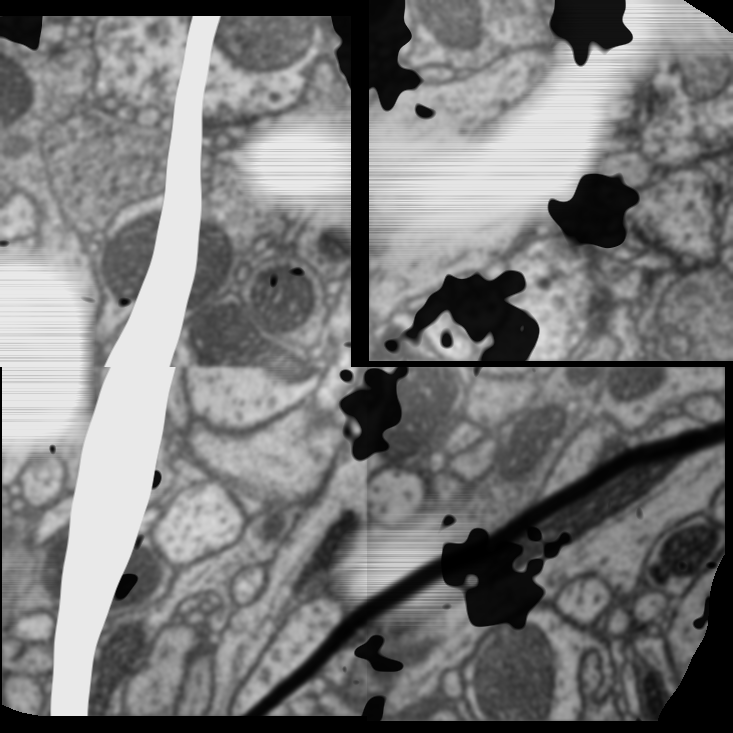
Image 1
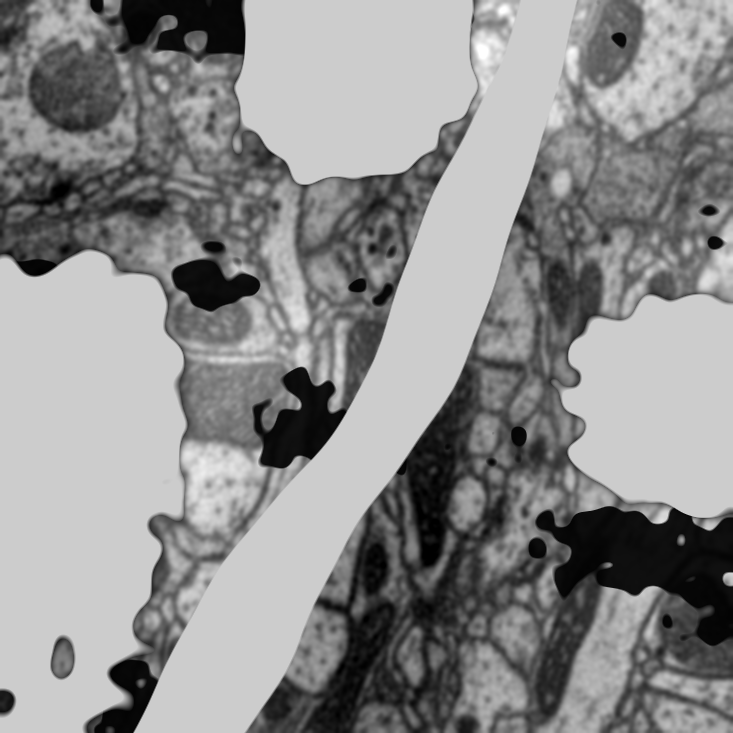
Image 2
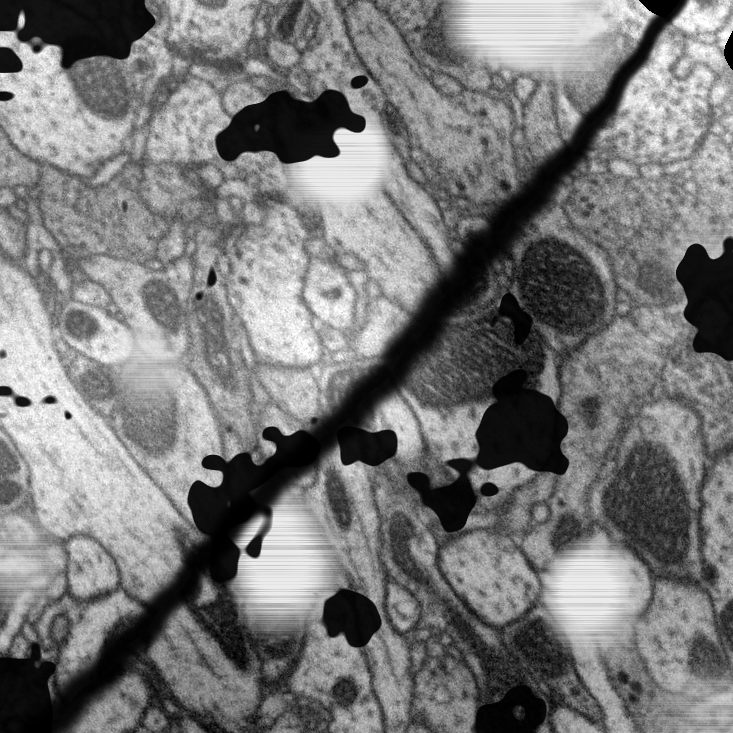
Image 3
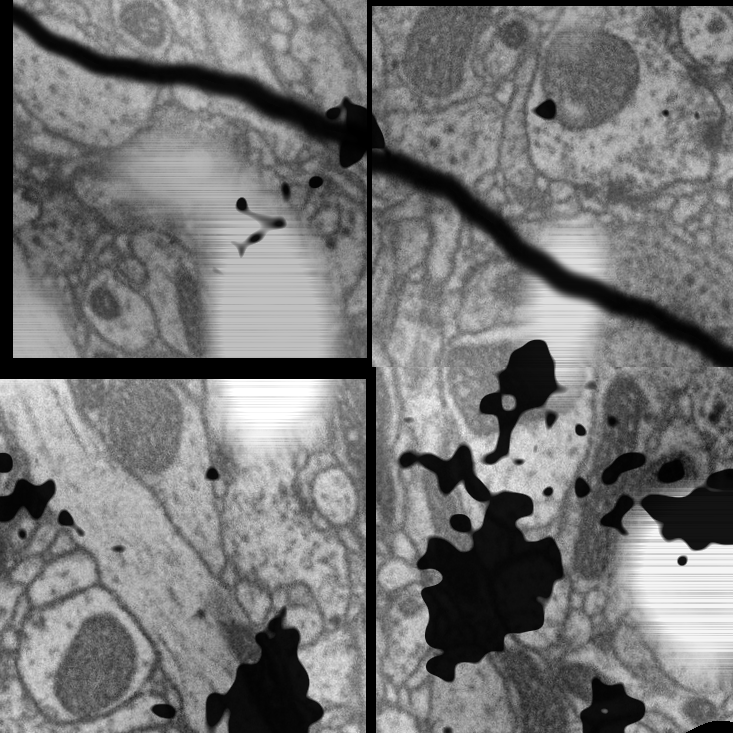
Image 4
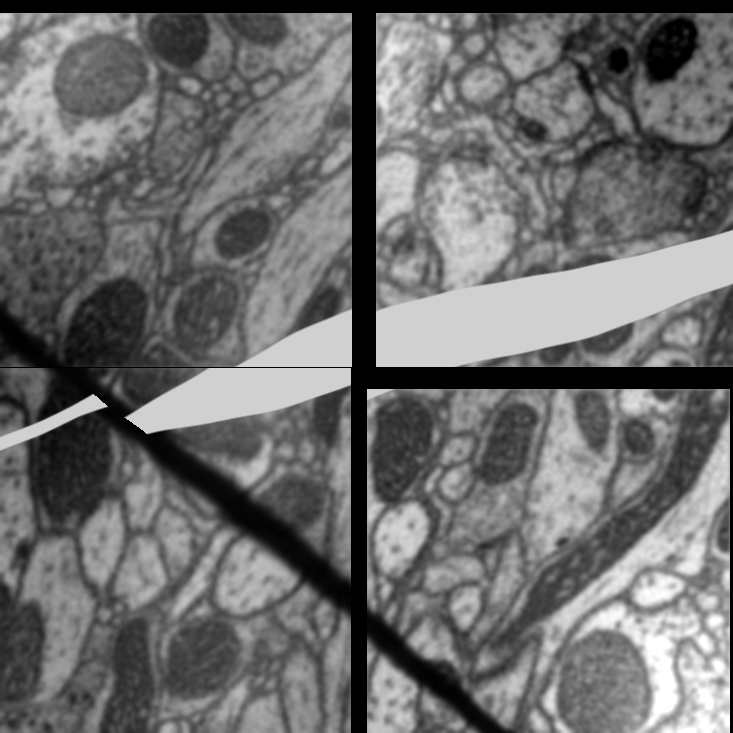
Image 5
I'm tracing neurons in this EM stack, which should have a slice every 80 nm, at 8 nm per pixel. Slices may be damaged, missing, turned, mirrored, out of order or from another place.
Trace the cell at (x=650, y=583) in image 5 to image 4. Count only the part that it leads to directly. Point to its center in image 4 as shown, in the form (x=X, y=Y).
(x=66, y=576)

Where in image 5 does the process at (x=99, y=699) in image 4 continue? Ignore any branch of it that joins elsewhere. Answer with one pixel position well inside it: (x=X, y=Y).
(x=614, y=680)

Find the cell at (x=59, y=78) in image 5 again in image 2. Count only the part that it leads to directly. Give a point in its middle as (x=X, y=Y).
(x=57, y=111)

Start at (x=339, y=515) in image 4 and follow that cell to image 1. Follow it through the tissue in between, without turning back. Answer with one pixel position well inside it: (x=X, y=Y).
(x=391, y=498)

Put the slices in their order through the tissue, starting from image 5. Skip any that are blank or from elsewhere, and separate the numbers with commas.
5, 1, 3, 2, 4

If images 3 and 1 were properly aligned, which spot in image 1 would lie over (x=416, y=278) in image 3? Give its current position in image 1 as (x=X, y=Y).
(x=412, y=258)

